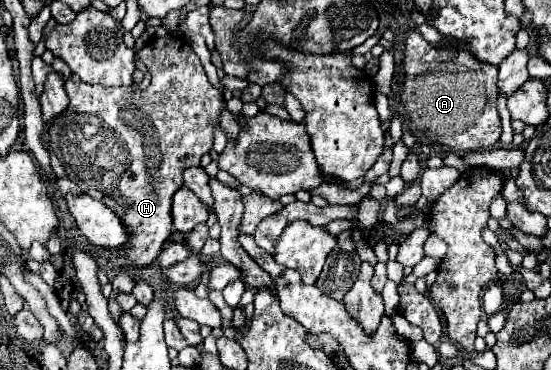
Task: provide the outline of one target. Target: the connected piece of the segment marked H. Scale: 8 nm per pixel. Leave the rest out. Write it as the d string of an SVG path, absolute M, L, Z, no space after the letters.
M171 35L151 39L141 51L141 61L151 71L151 85L145 91L137 91L133 87L103 87L103 85L87 85L79 81L79 77L71 75L65 85L69 95L69 107L63 115L59 115L49 125L51 149L59 157L65 167L67 177L77 183L77 187L91 195L93 199L105 203L125 225L129 239L123 245L123 251L129 259L127 271L121 271L113 277L113 293L107 299L111 317L119 323L123 309L117 303L119 293L131 293L135 287L133 269L143 269L155 261L163 243L173 233L171 219L171 197L177 189L183 187L183 171L189 167L199 167L201 157L213 147L213 131L219 125L221 111L225 109L223 93L213 87L203 71L203 65L189 41L175 39Z

